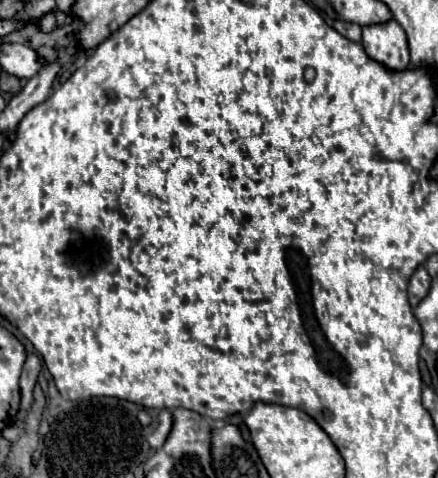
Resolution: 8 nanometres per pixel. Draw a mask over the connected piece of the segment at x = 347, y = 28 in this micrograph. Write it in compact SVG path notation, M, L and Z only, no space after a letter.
M338 19L338 21L334 21L334 29L336 29L340 35L344 35L344 37L348 37L348 39L352 39L352 41L360 41L360 39L362 39L362 37L360 37L362 27L356 25L356 23L346 23L346 21Z

